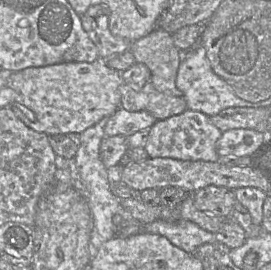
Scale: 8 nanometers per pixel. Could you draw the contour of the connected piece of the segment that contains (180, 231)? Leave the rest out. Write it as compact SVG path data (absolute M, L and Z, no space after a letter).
M183 219L174 223L156 220L143 224L142 232L164 236L173 245L190 254L193 254L202 244L217 241L215 233L206 231L197 224Z

